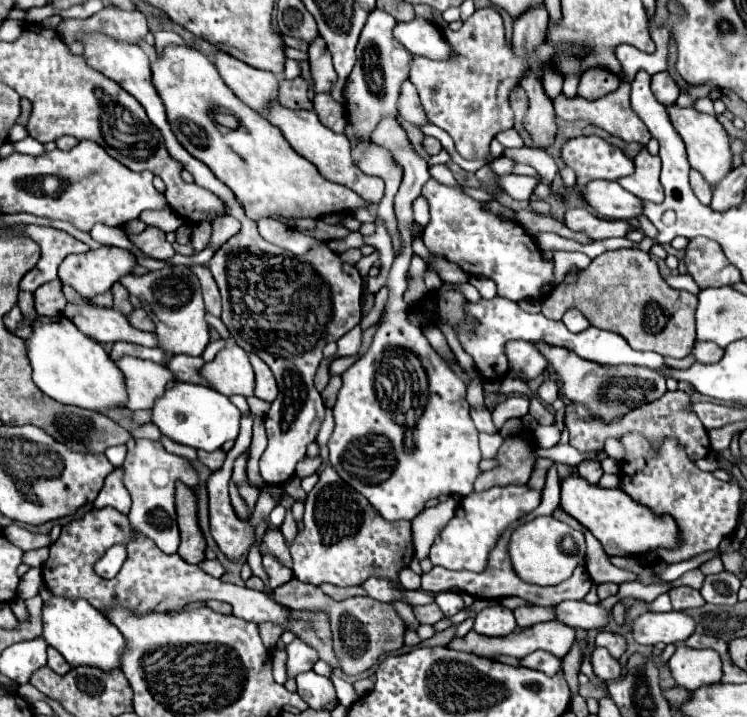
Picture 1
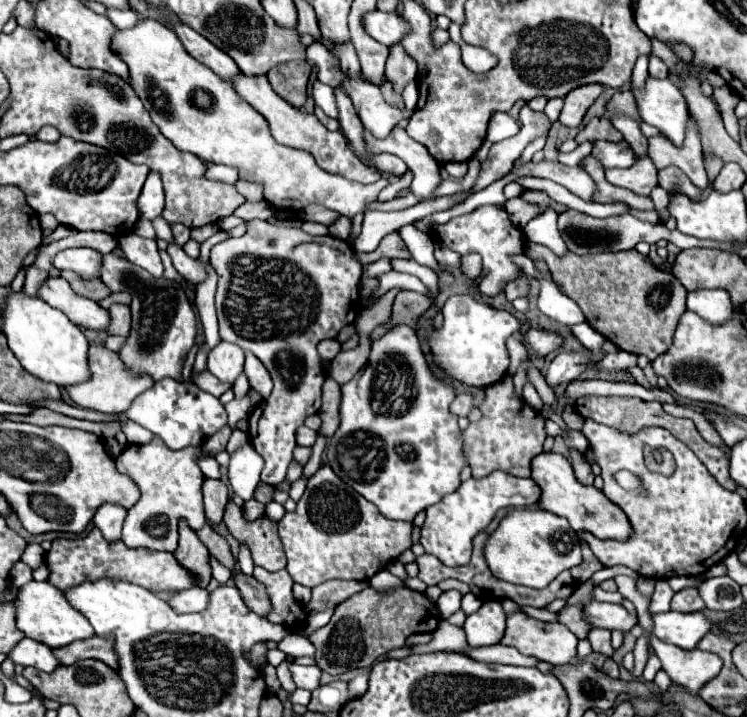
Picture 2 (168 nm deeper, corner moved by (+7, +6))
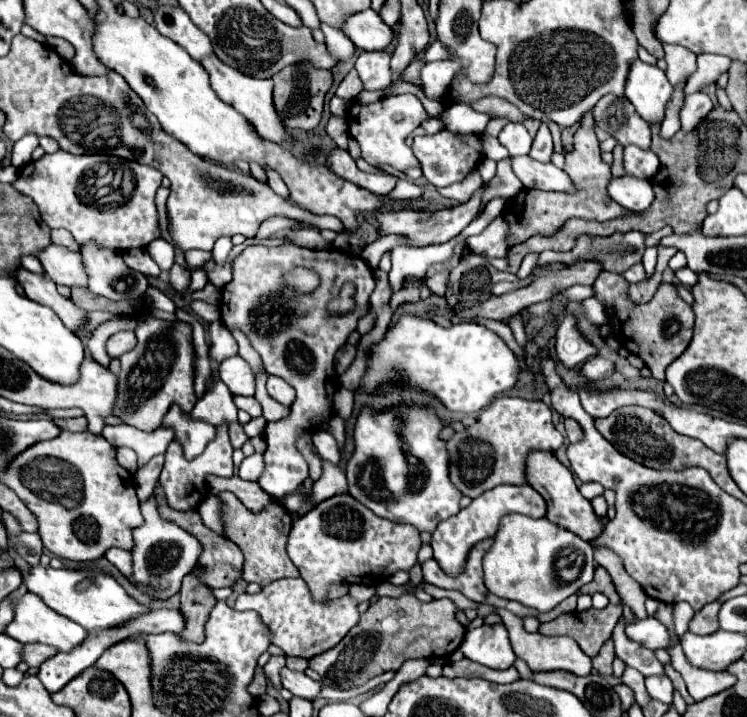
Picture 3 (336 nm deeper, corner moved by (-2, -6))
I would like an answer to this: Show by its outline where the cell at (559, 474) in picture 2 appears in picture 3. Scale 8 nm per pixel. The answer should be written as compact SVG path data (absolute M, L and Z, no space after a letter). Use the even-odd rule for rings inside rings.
M531 452L527 456L527 484L535 488L547 502L547 520L553 524L583 536L583 540L595 540L605 528L607 520L599 520L591 508L591 502L585 500L573 480L573 474L551 454L551 452Z

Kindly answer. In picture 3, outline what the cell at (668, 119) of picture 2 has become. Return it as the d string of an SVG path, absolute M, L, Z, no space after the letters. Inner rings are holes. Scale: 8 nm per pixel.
M639 58L631 62L625 84L625 96L643 120L661 122L671 94L673 86L669 84L663 70L653 64L645 64Z

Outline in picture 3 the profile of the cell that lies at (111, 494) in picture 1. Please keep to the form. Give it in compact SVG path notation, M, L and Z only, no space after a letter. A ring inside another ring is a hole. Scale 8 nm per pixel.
M111 548L111 550L107 550L105 558L107 558L125 578L129 578L129 574L131 574L131 552L123 552L121 548L119 548L119 550L117 550L117 548Z

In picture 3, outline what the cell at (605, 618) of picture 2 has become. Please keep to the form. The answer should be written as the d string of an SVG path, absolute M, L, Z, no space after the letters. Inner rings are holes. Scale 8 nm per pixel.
M647 618L647 620L639 620L635 624L629 624L625 628L625 632L631 640L639 642L641 646L645 646L649 650L659 650L659 648L667 650L675 644L671 638L671 632L657 618Z

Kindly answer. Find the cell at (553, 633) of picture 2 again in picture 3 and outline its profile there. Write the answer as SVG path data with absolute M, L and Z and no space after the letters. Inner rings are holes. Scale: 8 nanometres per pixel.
M497 608L495 612L503 618L503 624L505 624L507 632L509 632L515 656L521 658L521 660L525 660L531 670L535 670L535 672L539 672L539 670L565 670L565 672L573 672L577 676L591 674L591 670L593 670L591 668L591 658L569 636L551 636L551 638L547 638L547 636L543 636L539 632L529 634L529 632L523 630L521 618L515 616L513 612L503 610L503 608Z

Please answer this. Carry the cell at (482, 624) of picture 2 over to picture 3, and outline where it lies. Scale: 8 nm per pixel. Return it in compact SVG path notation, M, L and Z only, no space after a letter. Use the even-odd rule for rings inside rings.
M483 624L481 628L469 630L461 644L461 652L465 654L465 658L495 670L511 668L515 662L507 628L503 624L495 624L495 626Z

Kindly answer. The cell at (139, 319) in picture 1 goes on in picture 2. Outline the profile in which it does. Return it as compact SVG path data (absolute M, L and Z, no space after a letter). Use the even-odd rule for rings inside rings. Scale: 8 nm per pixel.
M112 304L110 306L110 318L112 318L112 324L108 326L108 334L118 334L118 336L128 336L130 334L130 322L132 322L132 316L130 316L130 306L128 304Z

